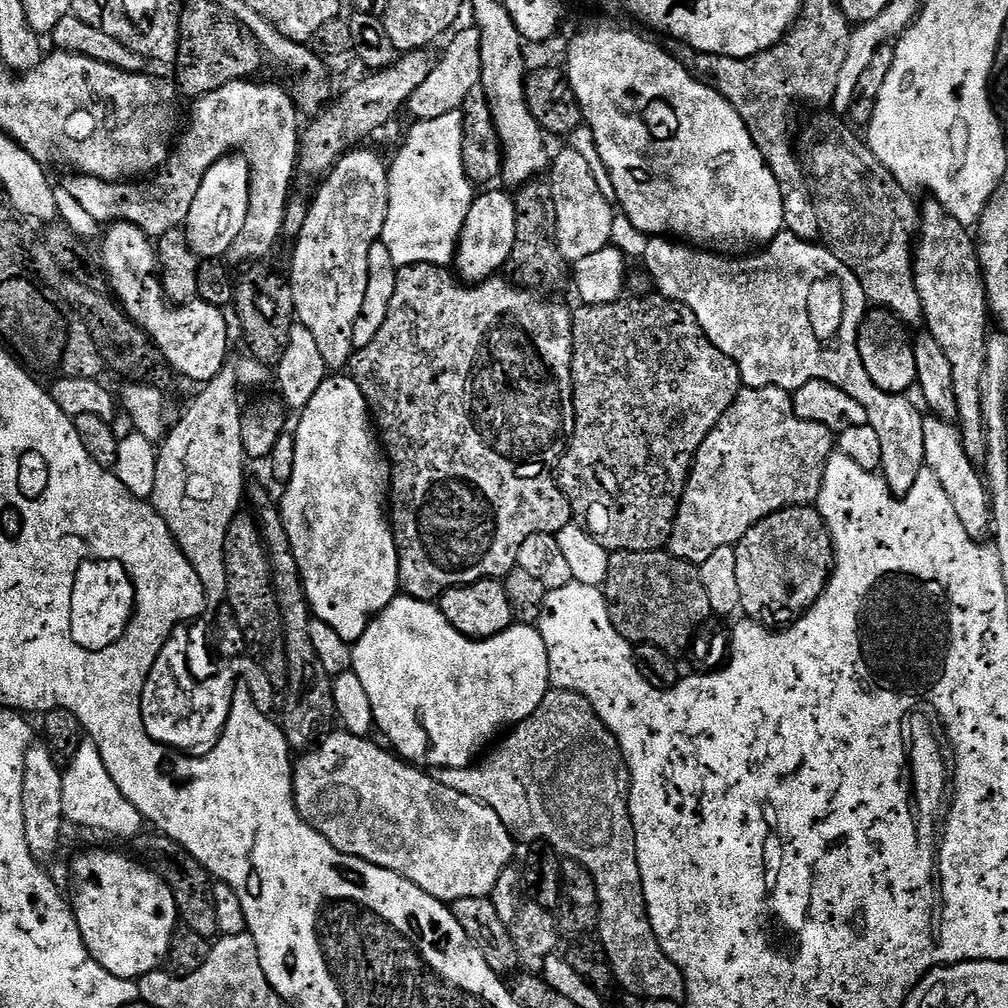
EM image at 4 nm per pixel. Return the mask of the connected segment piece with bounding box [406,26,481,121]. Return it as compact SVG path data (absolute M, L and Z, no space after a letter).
M474 26L462 28L451 37L453 40L449 42L444 58L441 61L439 59L433 65L430 76L408 99L406 110L408 114L413 115L412 118L415 121L429 121L431 118L442 118L445 114L459 111L464 105L466 94L470 94L471 90L479 87L481 78L480 31Z

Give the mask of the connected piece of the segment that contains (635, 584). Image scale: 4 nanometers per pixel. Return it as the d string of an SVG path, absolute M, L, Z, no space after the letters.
M667 550L611 553L602 591L610 622L620 637L633 646L658 646L673 658L679 652L687 653L694 634L713 615L697 565L687 564Z

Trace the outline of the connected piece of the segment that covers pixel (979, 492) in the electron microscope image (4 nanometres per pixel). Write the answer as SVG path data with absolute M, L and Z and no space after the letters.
M928 418L924 422L924 462L934 474L938 474L938 482L946 490L950 502L954 502L954 510L966 526L966 530L974 538L987 533L992 518L992 502L988 499L986 481L979 471L972 469L973 457L964 451L964 441L952 432L947 423L938 418Z

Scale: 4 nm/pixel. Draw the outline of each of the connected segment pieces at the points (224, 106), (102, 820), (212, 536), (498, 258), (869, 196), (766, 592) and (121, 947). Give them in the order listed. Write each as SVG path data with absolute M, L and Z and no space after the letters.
M255 79L239 80L210 94L199 97L192 108L192 117L188 120L188 129L183 129L178 140L178 147L169 156L165 174L156 174L139 182L115 182L113 180L98 180L93 176L69 175L69 180L63 182L62 188L68 191L101 226L111 226L117 222L138 226L150 238L165 236L168 232L177 231L187 221L190 206L194 206L194 198L198 198L198 190L202 180L215 164L225 156L239 150L246 157L252 174L252 182L248 185L250 202L246 214L246 226L242 226L242 234L238 234L234 256L248 262L260 262L263 256L268 256L276 248L276 243L284 236L284 219L288 213L288 205L292 192L292 179L298 176L298 161L300 159L300 133L302 131L301 117L298 115L295 99L288 96L274 84L256 84Z
M85 738L78 754L74 754L72 761L63 769L62 806L64 818L69 825L77 824L80 828L93 828L96 832L109 832L112 836L141 835L146 821L138 809L132 805L114 786L114 778L106 770L102 762L102 754L98 754L98 746L93 740Z
M225 366L213 380L199 389L200 393L188 404L188 409L180 416L180 421L173 423L168 429L158 448L156 461L158 470L154 474L154 494L150 503L156 513L166 522L170 534L178 542L182 554L194 566L194 574L198 574L198 582L202 582L202 590L206 594L209 605L223 605L228 599L228 579L226 578L226 530L230 530L230 522L241 511L240 499L244 496L244 463L246 457L242 446L242 418L244 408L240 404L241 393L235 367Z
M494 189L483 191L486 193L473 199L470 213L463 223L454 262L458 266L459 277L468 284L483 283L497 275L507 265L513 252L517 225L515 199L507 191L504 193Z
M828 114L817 115L820 116L817 120L810 121L805 126L804 133L801 136L799 133L795 141L800 165L804 176L808 179L814 210L818 214L823 243L828 251L835 254L858 278L862 290L877 309L884 309L905 325L916 323L919 325L924 319L924 307L918 298L912 269L914 241L917 239L920 227L918 204L912 201L913 193L902 187L881 166L867 143L861 137L859 140L843 119L835 115L832 115L833 117L824 115Z
M812 506L784 508L762 518L734 545L738 558L740 612L757 626L780 630L791 626L824 593L834 563L832 539Z
M120 852L82 853L72 864L70 903L78 930L92 957L110 974L123 980L139 981L141 976L157 971L165 963L172 935L178 927L178 913L171 886L164 883L164 879L151 867L136 860Z

